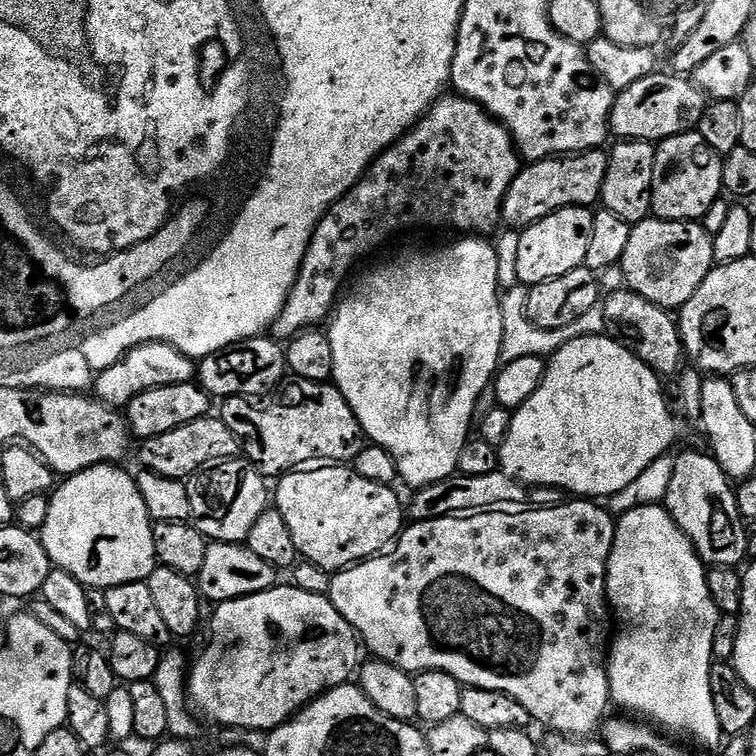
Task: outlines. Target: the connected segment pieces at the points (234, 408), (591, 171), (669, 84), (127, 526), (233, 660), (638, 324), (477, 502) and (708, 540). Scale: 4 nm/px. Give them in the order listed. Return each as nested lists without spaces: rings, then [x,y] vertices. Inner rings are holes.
[[[292,378],[265,395],[225,396],[221,404],[224,405],[220,412],[218,408],[218,419],[230,426],[230,434],[238,438],[243,455],[265,478],[279,478],[301,466],[311,465],[312,459],[316,459],[316,462],[352,462],[362,447],[358,418],[332,382],[319,384]]]
[[[604,150],[554,156],[521,167],[504,199],[503,223],[513,224],[516,230],[523,230],[529,224],[546,218],[551,212],[557,212],[559,208],[595,205],[600,200],[602,182],[606,178],[607,169],[608,152]]]
[[[651,72],[646,78],[638,78],[638,82],[633,82],[616,93],[610,114],[610,132],[613,137],[620,140],[659,142],[699,125],[706,107],[704,91],[687,75],[665,72]]]
[[[99,464],[67,477],[63,481],[64,485],[61,488],[59,485],[51,493],[46,520],[38,532],[53,565],[59,571],[68,572],[87,589],[113,588],[139,580],[146,582],[158,567],[152,529],[154,521],[146,510],[146,502],[142,502],[136,476],[122,469],[114,464]]]
[[[295,586],[287,587],[268,588],[265,592],[234,598],[233,600],[222,600],[215,605],[216,625],[212,628],[212,637],[209,638],[208,645],[201,650],[196,665],[193,663],[187,673],[187,698],[191,707],[197,713],[204,712],[206,719],[213,720],[216,724],[225,724],[228,730],[236,730],[232,728],[249,728],[252,732],[264,734],[280,724],[286,723],[287,720],[291,720],[301,708],[311,704],[317,696],[321,696],[328,689],[337,688],[339,684],[349,683],[353,679],[354,673],[362,663],[362,655],[360,656],[362,641],[350,626],[350,622],[346,622],[346,618],[342,618],[342,614],[338,614],[338,610],[332,605],[332,601],[327,596],[306,594],[306,590]]]
[[[627,287],[609,292],[603,297],[602,311],[605,329],[624,347],[631,350],[639,360],[646,362],[661,377],[675,377],[686,360],[684,343],[680,340],[680,330],[671,311],[660,308],[654,302],[642,298],[642,294]]]
[[[502,470],[477,476],[455,475],[442,482],[434,482],[425,488],[415,489],[411,493],[412,501],[407,501],[406,516],[409,521],[437,520],[443,516],[458,516],[490,512],[501,506],[511,506],[516,510],[541,510],[553,508],[562,503],[562,492],[558,488],[547,488],[541,484],[529,486],[508,476]]]
[[[684,452],[676,456],[674,475],[670,477],[670,490],[663,507],[667,508],[686,538],[690,538],[705,565],[736,568],[749,559],[750,537],[746,521],[738,510],[733,481],[729,480],[716,457],[704,452]]]

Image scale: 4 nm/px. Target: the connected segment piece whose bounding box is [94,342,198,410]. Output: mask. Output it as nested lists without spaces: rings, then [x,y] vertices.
[[[162,342],[140,344],[130,350],[114,366],[102,370],[94,380],[94,396],[117,410],[123,409],[138,394],[162,386],[193,383],[198,368],[189,356],[183,356],[174,346]]]

